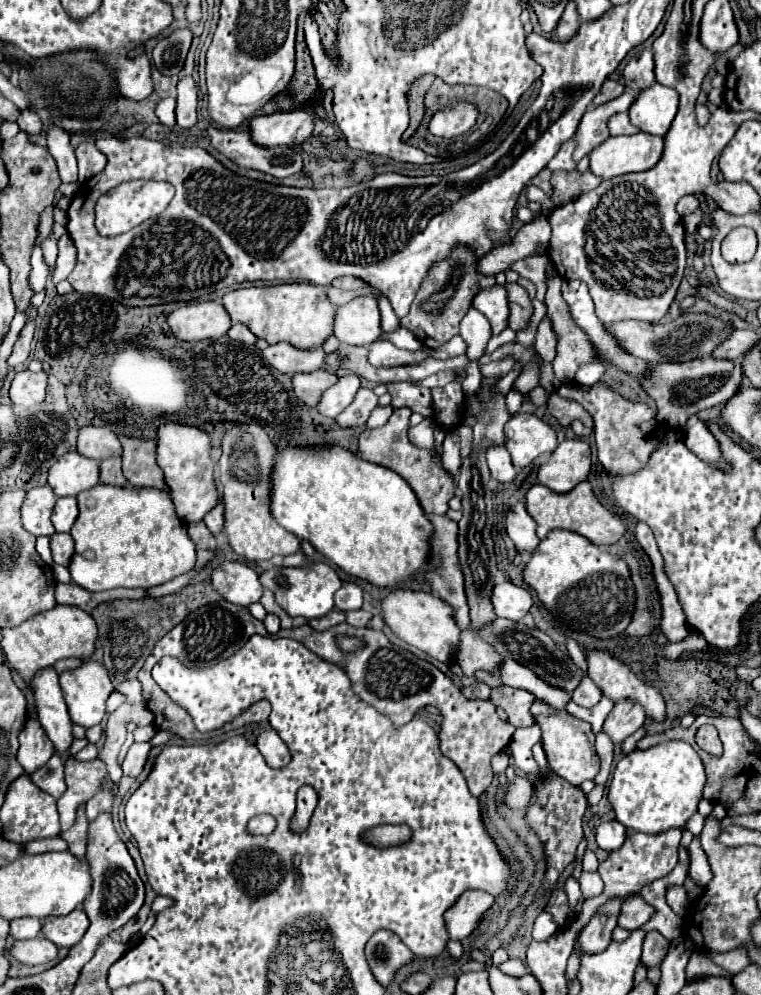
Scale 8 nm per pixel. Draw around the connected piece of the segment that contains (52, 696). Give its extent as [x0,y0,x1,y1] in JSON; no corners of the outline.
[33,668,73,754]

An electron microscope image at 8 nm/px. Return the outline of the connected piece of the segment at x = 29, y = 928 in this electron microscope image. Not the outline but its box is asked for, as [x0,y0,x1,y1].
[11,918,41,940]

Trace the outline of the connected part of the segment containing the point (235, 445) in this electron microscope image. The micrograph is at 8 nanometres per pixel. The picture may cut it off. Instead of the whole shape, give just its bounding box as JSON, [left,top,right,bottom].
[219,424,301,562]

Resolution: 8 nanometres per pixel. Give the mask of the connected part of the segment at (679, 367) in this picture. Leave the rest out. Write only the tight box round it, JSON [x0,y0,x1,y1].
[639,358,741,432]

